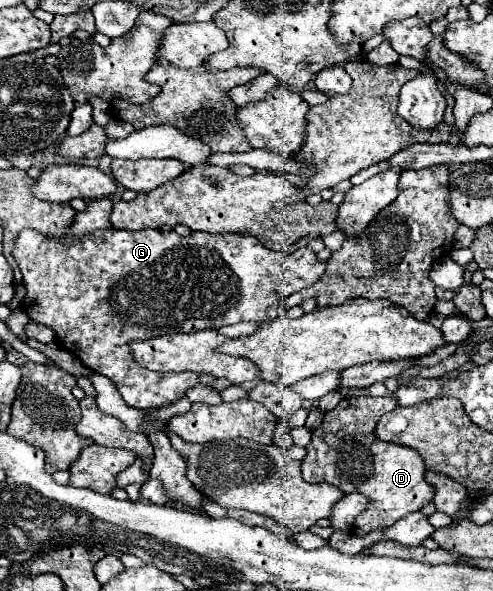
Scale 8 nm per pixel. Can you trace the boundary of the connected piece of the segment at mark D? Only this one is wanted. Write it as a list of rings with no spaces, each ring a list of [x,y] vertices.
[[[348,397],[338,407],[324,413],[322,423],[312,429],[312,441],[302,459],[302,475],[306,483],[330,483],[344,493],[362,493],[368,497],[368,507],[354,521],[354,533],[364,537],[370,531],[386,529],[400,517],[420,511],[432,501],[432,485],[424,481],[424,461],[410,447],[378,441],[374,427],[384,415],[384,409],[394,409],[390,397]]]

